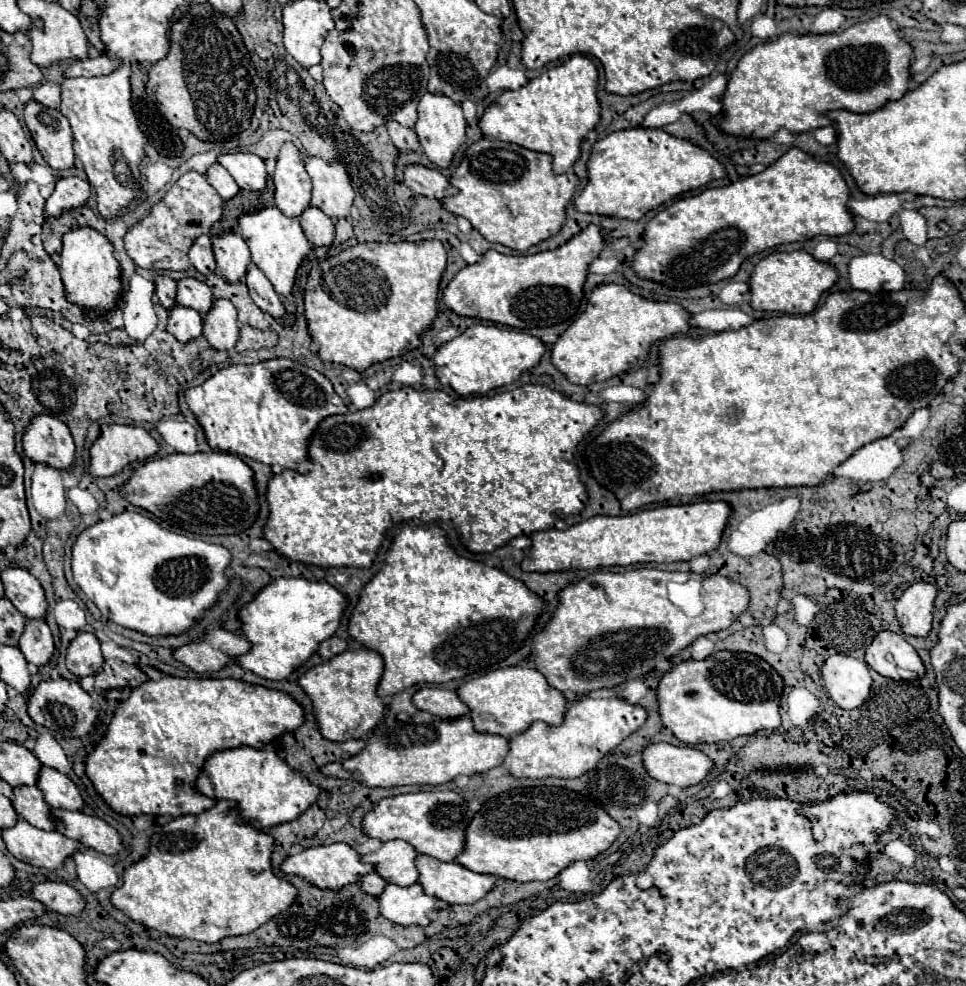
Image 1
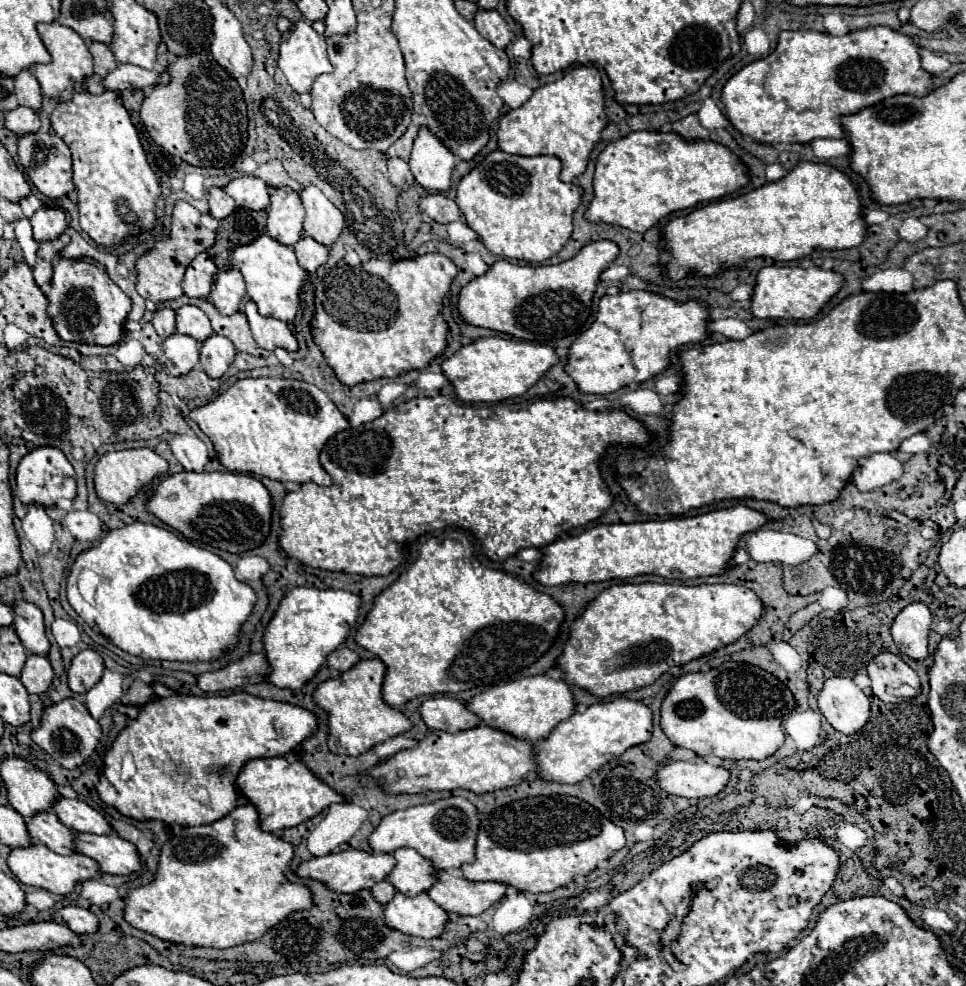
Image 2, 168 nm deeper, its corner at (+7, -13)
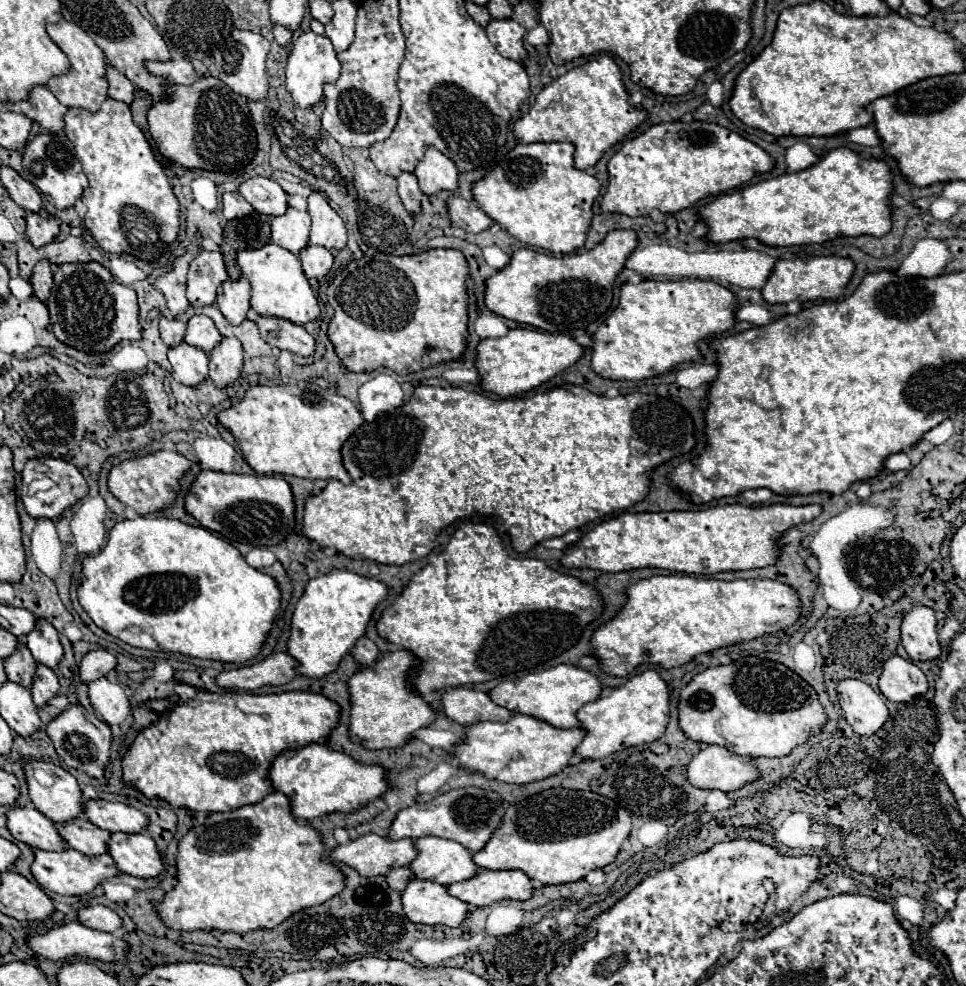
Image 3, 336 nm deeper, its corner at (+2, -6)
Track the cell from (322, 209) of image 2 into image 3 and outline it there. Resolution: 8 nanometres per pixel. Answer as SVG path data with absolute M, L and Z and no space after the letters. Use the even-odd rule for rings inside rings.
M313 191L309 195L309 213L313 219L311 225L311 243L321 245L329 251L339 251L347 245L347 229L337 211L327 203L323 193Z

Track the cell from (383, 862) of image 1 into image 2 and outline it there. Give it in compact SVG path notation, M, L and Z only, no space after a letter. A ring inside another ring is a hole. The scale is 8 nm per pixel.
M398 848L394 852L396 866L388 880L396 886L398 892L416 896L428 892L428 888L438 880L438 868L432 866L428 858L418 854L414 848Z

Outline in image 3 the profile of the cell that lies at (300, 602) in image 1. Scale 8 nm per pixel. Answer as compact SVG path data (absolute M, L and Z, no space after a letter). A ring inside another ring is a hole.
M331 571L307 583L305 593L295 605L287 653L299 663L297 673L303 677L321 677L337 669L343 655L365 633L371 613L379 601L387 597L387 587L379 581L361 577L351 571Z

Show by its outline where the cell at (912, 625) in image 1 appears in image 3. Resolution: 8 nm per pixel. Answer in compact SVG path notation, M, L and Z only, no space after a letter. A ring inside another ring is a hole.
M913 607L901 623L901 643L913 661L927 661L941 655L935 611L929 607Z

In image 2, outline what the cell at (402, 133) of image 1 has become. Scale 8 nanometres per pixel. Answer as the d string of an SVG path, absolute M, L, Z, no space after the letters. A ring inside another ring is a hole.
M400 158L388 160L388 172L390 172L390 182L400 192L406 192L414 184L414 178L412 178L412 172L410 172L408 164L404 160L400 160Z

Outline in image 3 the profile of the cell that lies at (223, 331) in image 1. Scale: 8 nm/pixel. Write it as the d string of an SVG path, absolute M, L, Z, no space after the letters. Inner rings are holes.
M223 337L221 343L209 353L209 379L217 387L231 385L243 367L243 347L239 339Z

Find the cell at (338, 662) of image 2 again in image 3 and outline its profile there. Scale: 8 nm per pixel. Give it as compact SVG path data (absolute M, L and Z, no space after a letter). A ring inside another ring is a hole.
M361 637L361 639L353 645L353 649L351 649L349 653L351 653L353 659L357 659L357 663L359 663L361 667L371 667L371 665L375 663L375 659L379 657L377 645L375 645L371 639L367 639L367 637Z

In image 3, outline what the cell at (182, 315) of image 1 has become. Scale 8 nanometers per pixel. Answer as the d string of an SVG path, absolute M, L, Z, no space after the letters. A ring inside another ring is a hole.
M185 341L169 347L169 361L173 365L175 379L183 385L197 387L207 377L207 353Z

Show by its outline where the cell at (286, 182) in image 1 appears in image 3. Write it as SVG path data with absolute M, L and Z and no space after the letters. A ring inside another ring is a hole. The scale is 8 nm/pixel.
M289 207L285 215L273 217L271 239L277 245L289 249L291 253L299 253L303 247L309 245L309 229L311 229L311 215L307 211Z

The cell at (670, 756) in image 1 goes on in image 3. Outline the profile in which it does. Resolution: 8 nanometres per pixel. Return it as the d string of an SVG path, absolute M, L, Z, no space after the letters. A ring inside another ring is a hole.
M705 745L689 761L687 779L697 789L719 789L729 793L757 779L757 769L719 745Z

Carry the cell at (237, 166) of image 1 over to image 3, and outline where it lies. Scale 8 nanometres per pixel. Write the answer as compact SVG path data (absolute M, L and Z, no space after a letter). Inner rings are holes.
M251 177L239 185L239 193L265 215L283 215L287 211L287 193L269 177Z

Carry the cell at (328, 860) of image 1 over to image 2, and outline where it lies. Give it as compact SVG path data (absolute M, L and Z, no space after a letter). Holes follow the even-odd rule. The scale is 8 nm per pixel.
M346 850L346 852L332 852L320 858L312 858L298 866L296 874L302 878L320 880L326 886L332 886L332 890L340 894L356 894L364 888L372 888L376 882L382 882L390 870L394 868L396 860L392 854L370 854L364 850Z

